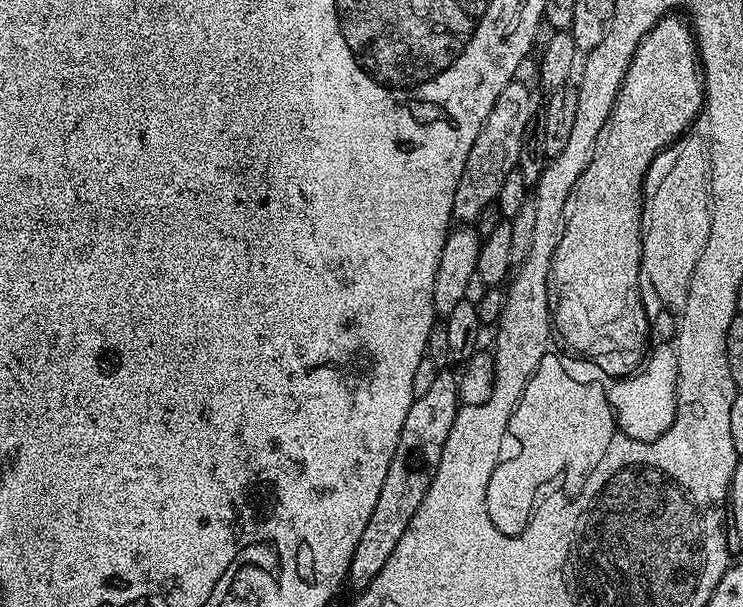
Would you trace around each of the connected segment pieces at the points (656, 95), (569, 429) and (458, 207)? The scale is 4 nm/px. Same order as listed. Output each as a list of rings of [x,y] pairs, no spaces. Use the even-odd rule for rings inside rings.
[[[680,14],[663,16],[638,42],[614,106],[602,130],[598,130],[590,162],[586,170],[582,170],[578,182],[574,182],[570,198],[566,198],[562,242],[558,242],[554,250],[548,275],[548,309],[552,311],[552,327],[558,340],[560,336],[561,342],[569,348],[565,348],[569,353],[585,356],[611,378],[635,373],[649,347],[648,316],[640,301],[640,219],[644,209],[644,179],[650,170],[650,162],[691,129],[688,127],[695,122],[699,112],[701,115],[705,104],[704,74],[691,23]]]
[[[549,350],[542,362],[538,362],[538,370],[534,370],[522,398],[516,403],[516,416],[512,420],[512,425],[524,433],[525,450],[520,460],[504,464],[504,467],[495,469],[494,474],[490,474],[490,482],[486,486],[486,510],[490,514],[490,522],[494,522],[494,526],[498,526],[498,530],[507,536],[521,536],[525,532],[538,505],[536,495],[551,480],[559,481],[563,469],[572,467],[581,470],[594,462],[602,462],[603,455],[618,432],[611,403],[605,402],[602,395],[605,385],[600,382],[587,384],[586,381],[579,380],[572,373],[571,359],[573,360],[571,355],[564,354],[564,357],[560,357],[556,350]]]
[[[509,82],[508,85],[506,86],[506,90],[502,90],[498,94],[498,98],[496,100],[493,100],[490,114],[484,117],[484,125],[482,126],[482,130],[478,130],[476,132],[476,137],[474,138],[474,146],[470,146],[468,148],[468,153],[466,154],[466,162],[463,164],[460,170],[460,181],[458,182],[458,186],[452,189],[453,221],[475,222],[479,218],[479,214],[481,214],[482,210],[485,209],[487,205],[489,205],[490,203],[496,202],[496,199],[498,198],[498,194],[502,190],[502,182],[506,182],[506,174],[510,174],[511,172],[517,171],[519,154],[521,153],[521,147],[522,147],[522,136],[525,133],[526,124],[530,122],[533,113],[534,113],[534,107],[532,107],[532,92],[524,84],[516,84],[516,82]]]

